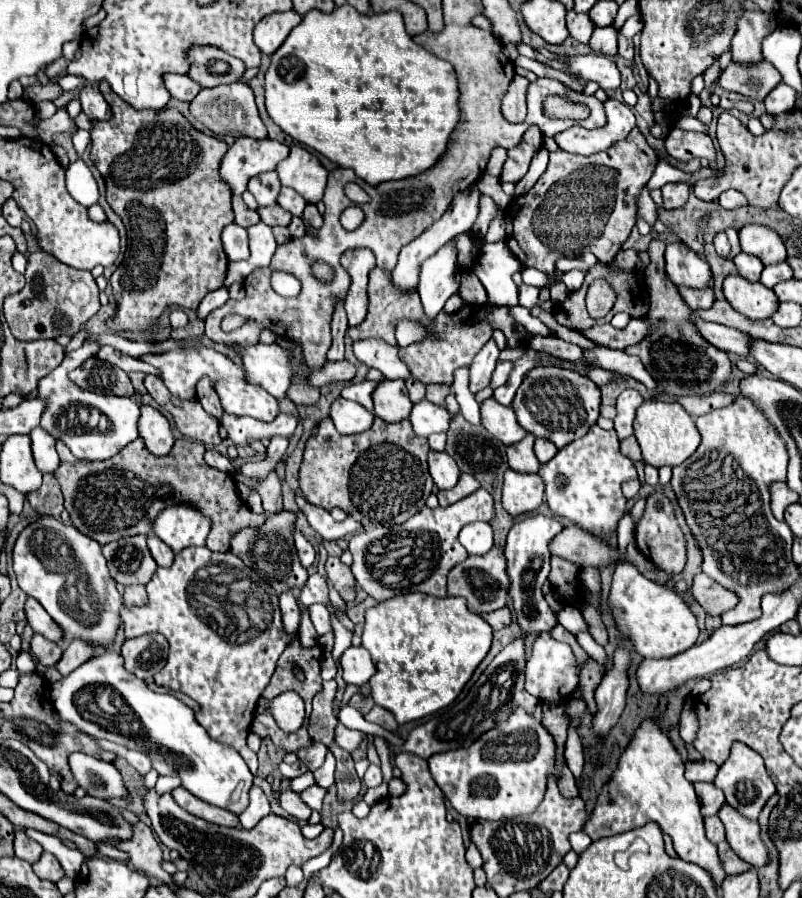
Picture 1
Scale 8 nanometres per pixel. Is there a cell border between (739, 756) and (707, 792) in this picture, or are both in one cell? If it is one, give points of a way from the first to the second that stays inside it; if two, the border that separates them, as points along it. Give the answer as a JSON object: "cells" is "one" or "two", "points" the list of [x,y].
{"cells":"two","points":[[713,782],[714,785],[718,787],[718,789],[721,789],[723,791],[723,794],[725,795],[725,802]]}

